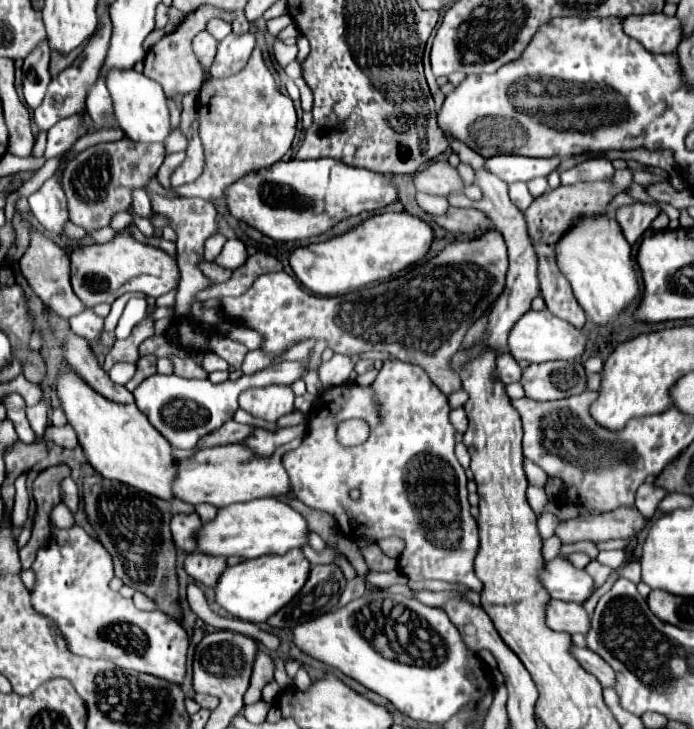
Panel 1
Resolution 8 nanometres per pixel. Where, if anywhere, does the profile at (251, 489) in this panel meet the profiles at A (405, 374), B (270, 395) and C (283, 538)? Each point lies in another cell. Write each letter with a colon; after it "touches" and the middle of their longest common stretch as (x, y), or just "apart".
A: touches (286, 471)
B: apart
C: touches (246, 500)

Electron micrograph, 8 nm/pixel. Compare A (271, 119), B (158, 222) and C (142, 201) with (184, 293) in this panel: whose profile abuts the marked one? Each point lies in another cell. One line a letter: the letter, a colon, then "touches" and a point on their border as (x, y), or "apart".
A: touches (194, 197)
B: touches (163, 215)
C: touches (150, 202)

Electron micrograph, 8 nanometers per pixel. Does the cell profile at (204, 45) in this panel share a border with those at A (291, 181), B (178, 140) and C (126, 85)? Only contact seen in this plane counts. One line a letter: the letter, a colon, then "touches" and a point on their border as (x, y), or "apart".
A: apart
B: apart
C: apart

